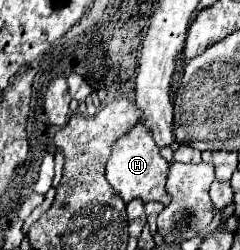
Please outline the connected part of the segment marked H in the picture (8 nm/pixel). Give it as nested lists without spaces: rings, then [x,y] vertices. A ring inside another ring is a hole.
[[[138,123],[132,127],[126,135],[122,135],[112,149],[112,155],[106,165],[106,179],[112,185],[112,189],[124,199],[124,203],[130,203],[132,199],[148,201],[160,201],[164,205],[170,203],[170,195],[166,191],[166,179],[168,179],[168,163],[160,157],[160,149],[152,139],[152,133]]]

